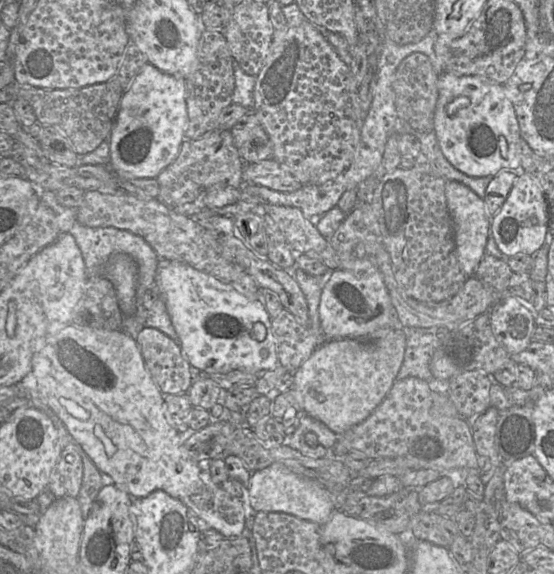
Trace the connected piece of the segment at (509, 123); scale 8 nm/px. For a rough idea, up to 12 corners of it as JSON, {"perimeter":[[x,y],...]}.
{"perimeter":[[438,75],[434,133],[470,177],[521,166],[503,85]]}

